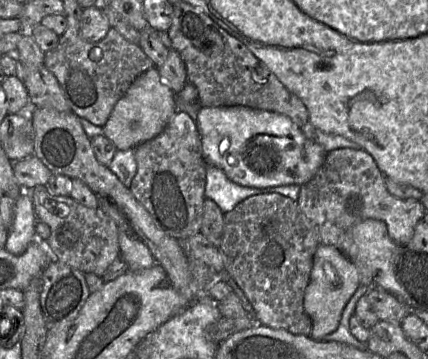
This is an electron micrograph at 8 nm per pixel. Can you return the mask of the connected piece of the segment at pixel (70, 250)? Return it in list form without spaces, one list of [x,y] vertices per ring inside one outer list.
[[[41,185],[30,190],[30,197],[37,220],[48,225],[50,229],[44,246],[55,260],[84,274],[102,276],[120,256],[118,225],[100,207],[86,207],[70,196],[54,196],[46,186]]]

